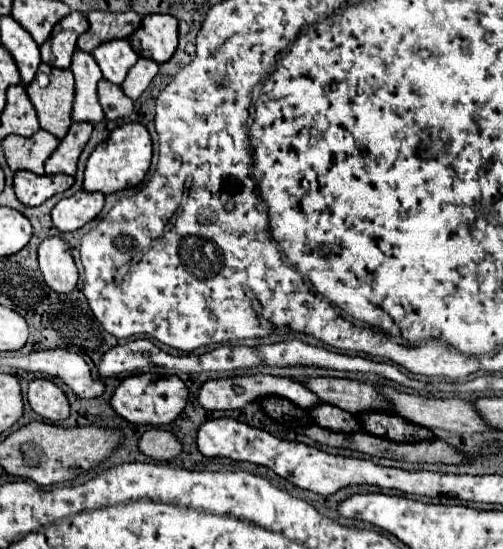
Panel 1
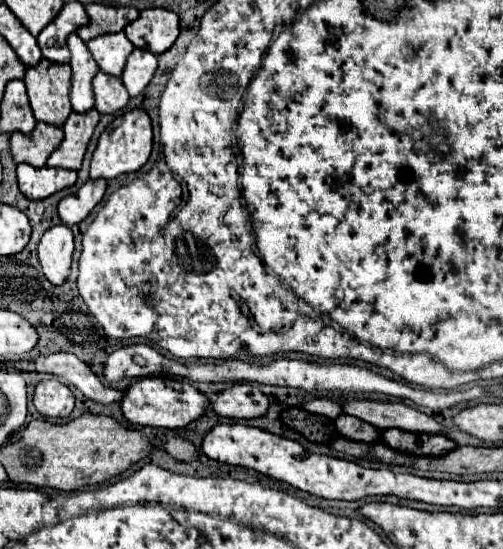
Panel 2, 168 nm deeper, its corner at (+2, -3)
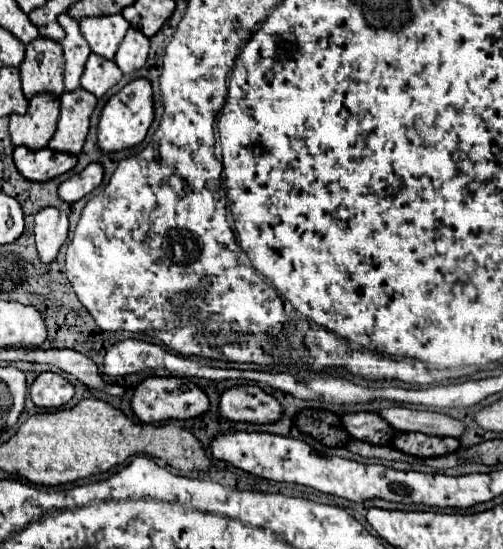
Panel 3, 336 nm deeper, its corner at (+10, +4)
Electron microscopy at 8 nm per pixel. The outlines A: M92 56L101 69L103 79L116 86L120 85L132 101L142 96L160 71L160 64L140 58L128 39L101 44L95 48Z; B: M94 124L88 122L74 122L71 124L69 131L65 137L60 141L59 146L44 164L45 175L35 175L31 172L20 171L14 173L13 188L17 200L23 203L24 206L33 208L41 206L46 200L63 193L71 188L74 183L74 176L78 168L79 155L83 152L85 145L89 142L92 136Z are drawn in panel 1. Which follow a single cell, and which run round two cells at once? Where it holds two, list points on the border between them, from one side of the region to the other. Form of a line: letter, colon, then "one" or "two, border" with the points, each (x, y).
A: two, border (139, 57), (128, 71), (119, 84)
B: two, border (45, 174), (67, 173), (72, 177)

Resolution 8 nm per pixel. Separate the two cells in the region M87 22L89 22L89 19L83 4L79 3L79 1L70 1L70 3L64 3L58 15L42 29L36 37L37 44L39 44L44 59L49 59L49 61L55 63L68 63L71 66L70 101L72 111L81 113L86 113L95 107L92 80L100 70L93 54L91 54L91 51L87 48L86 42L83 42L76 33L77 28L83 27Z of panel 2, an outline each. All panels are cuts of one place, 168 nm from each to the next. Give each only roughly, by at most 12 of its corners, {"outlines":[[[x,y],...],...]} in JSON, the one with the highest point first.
{"outlines":[[[79,1],[64,3],[36,37],[43,58],[69,64],[67,39],[89,19]],[[76,32],[71,53],[72,111],[95,107],[92,80],[100,68]]]}

